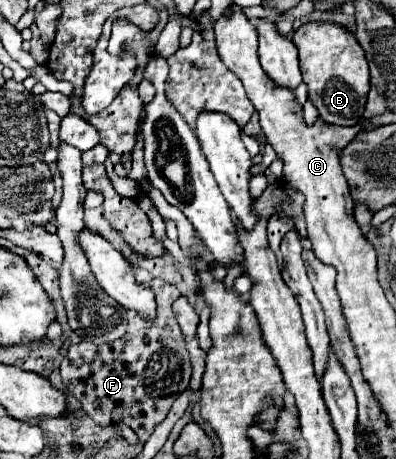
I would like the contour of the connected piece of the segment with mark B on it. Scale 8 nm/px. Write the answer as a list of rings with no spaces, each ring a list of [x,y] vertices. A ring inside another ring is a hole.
[[[309,21],[293,31],[291,41],[299,51],[299,65],[309,101],[317,107],[319,117],[333,125],[355,125],[363,117],[369,93],[369,65],[353,33],[341,25]]]

